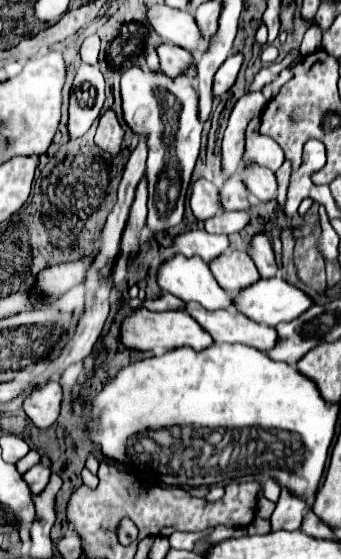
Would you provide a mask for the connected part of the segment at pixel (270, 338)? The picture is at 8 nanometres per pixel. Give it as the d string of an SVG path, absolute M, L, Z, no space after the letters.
M188 303L186 313L190 313L208 333L214 343L244 343L262 351L270 351L276 345L276 329L260 325L242 313L232 309L208 311L198 303Z

